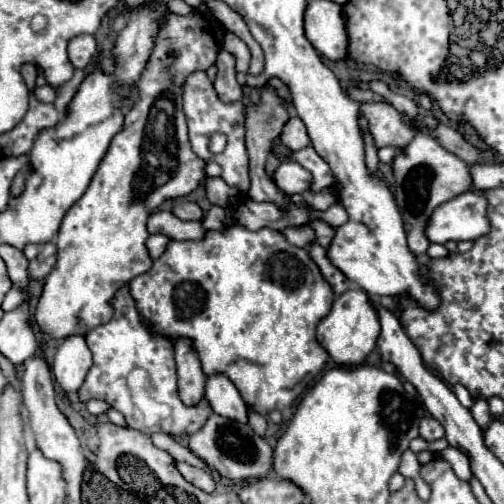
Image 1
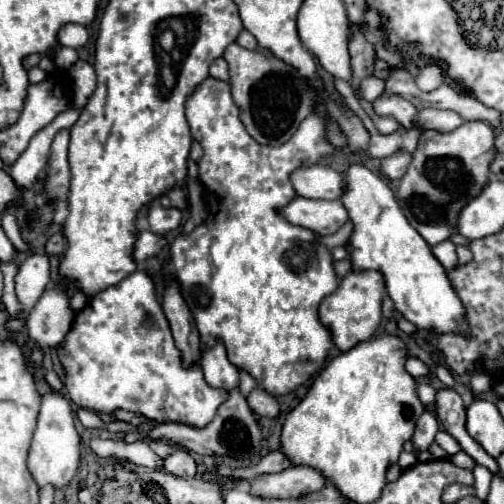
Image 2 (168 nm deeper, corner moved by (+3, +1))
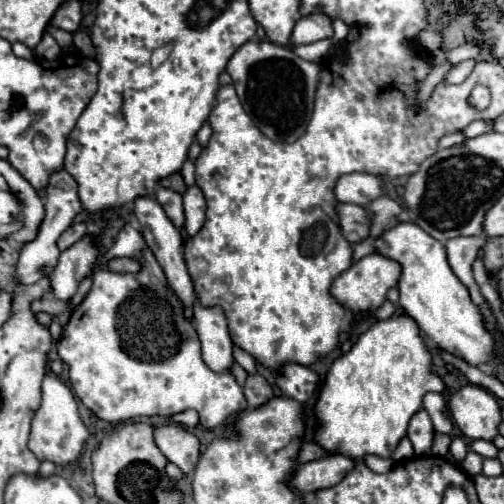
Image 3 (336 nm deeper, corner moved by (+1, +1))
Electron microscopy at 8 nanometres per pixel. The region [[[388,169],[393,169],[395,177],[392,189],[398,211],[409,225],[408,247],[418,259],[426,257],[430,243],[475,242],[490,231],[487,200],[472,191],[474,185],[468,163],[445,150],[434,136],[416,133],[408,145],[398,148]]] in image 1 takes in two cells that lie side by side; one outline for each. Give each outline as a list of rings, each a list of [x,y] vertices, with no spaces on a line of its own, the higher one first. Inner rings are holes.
[[[419,132],[408,145],[398,148],[388,169],[393,169],[393,177],[395,177],[395,187],[392,185],[392,189],[398,211],[409,225],[409,231],[406,233],[409,250],[418,259],[425,258],[430,245],[429,239],[424,235],[427,217],[442,203],[451,201],[474,188],[468,163],[445,150],[434,136]]]
[[[471,191],[439,205],[424,224],[424,235],[430,243],[473,241],[490,231],[487,200]]]

